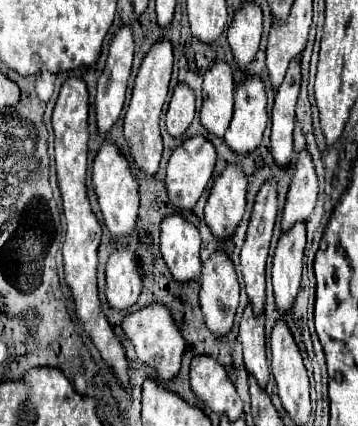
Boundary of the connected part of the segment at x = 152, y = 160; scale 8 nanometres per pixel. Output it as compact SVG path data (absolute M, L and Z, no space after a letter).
M160 39L150 47L150 51L146 53L138 69L134 89L132 89L132 99L124 117L124 135L128 145L132 147L134 161L138 169L142 169L148 175L154 175L158 171L160 157L162 157L162 135L158 125L160 125L160 113L170 85L170 75L172 75L172 43L170 39Z

